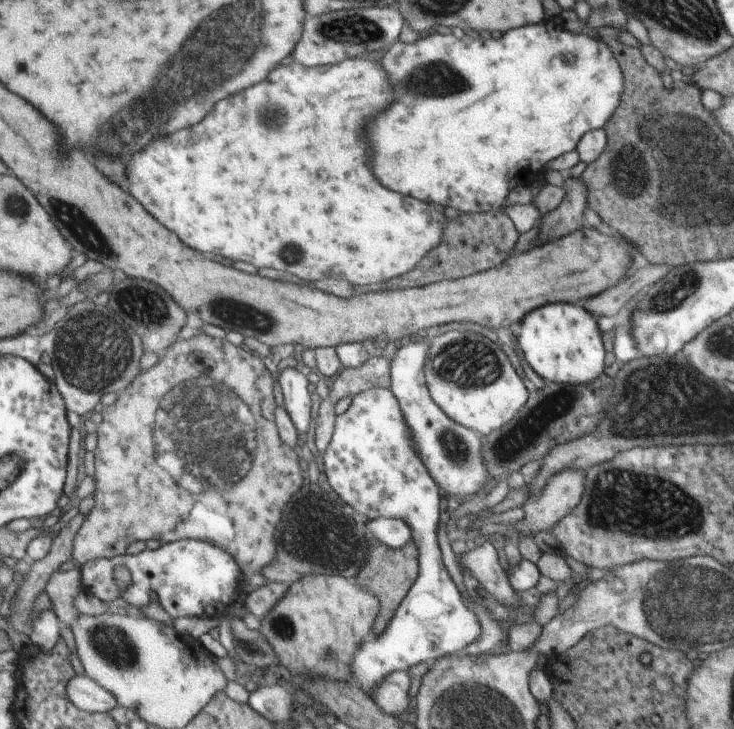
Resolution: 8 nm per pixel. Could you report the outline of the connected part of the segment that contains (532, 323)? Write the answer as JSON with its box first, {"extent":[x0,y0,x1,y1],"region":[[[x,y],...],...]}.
{"extent":[517,304,605,384],"region":[[[545,304],[545,308],[537,308],[537,310],[529,312],[529,316],[525,320],[521,318],[517,346],[520,355],[523,356],[531,370],[548,383],[585,384],[585,382],[593,382],[601,374],[603,364],[605,364],[603,346],[601,346],[601,338],[599,338],[595,320],[581,306],[575,306],[575,304]]]}

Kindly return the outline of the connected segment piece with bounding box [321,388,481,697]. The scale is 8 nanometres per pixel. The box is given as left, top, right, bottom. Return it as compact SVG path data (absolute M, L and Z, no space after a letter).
M369 388L356 394L345 412L335 417L329 444L322 453L322 472L332 493L337 494L343 504L349 506L353 512L362 514L365 518L374 519L379 516L405 522L411 532L410 540L417 548L417 578L401 599L383 634L369 634L365 642L361 642L355 648L349 664L351 682L356 682L363 694L368 697L373 692L373 686L379 684L389 672L406 671L415 664L431 663L440 657L457 656L471 642L477 640L481 630L477 616L465 608L457 587L443 566L435 536L436 522L443 512L441 496L431 476L417 458L411 443L411 435L397 399L390 389Z

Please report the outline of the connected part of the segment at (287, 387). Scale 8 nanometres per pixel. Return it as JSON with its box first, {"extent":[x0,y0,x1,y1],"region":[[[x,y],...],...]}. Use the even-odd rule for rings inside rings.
{"extent":[278,361,311,434],"region":[[[286,361],[281,365],[278,374],[279,388],[283,396],[283,408],[293,424],[293,428],[303,434],[311,421],[311,398],[307,390],[307,377],[294,368],[293,363]]]}

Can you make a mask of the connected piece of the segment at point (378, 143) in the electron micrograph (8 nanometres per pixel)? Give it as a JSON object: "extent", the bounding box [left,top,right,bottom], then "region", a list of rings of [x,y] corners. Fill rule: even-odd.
{"extent":[363,16,625,213],"region":[[[554,16],[540,23],[528,25],[525,28],[516,28],[509,32],[503,32],[499,38],[470,38],[463,35],[456,38],[452,33],[439,34],[427,32],[427,34],[414,43],[395,41],[388,49],[380,54],[379,64],[389,76],[389,84],[393,90],[393,102],[381,110],[377,116],[369,118],[363,124],[363,136],[365,136],[365,150],[369,152],[369,166],[373,168],[373,176],[385,184],[385,188],[399,192],[403,196],[417,198],[425,204],[437,204],[443,208],[455,208],[462,213],[479,211],[500,210],[501,203],[509,190],[515,186],[529,188],[531,180],[535,178],[533,172],[543,172],[543,168],[563,152],[571,152],[575,144],[583,138],[583,132],[602,129],[605,123],[612,118],[613,112],[619,106],[621,95],[624,94],[625,78],[621,66],[617,64],[617,58],[613,56],[611,48],[602,42],[600,38],[593,38],[583,33],[572,33],[563,26],[563,20]]]}

